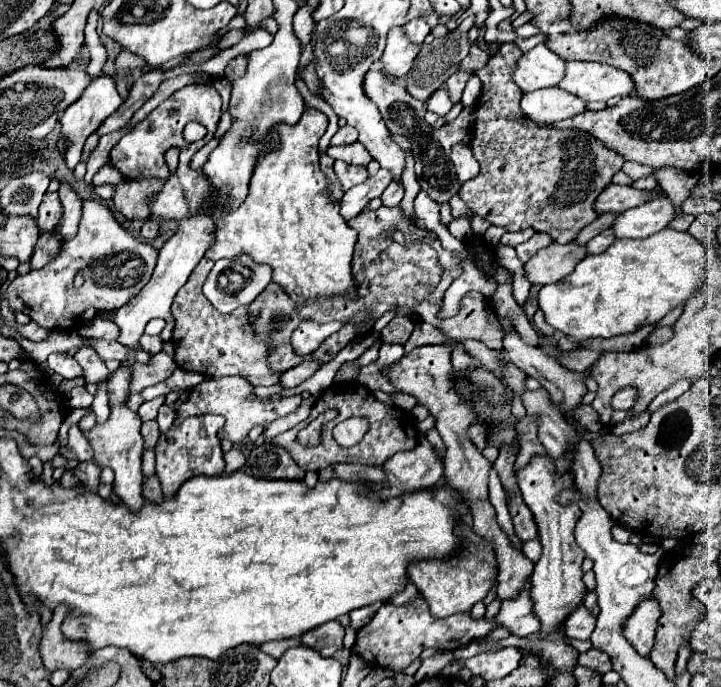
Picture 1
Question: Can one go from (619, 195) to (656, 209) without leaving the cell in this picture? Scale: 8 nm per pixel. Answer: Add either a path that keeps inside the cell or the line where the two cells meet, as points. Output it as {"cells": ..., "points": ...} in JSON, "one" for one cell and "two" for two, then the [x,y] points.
{"cells":"two","points":[[618,215],[654,200],[654,197],[657,195]]}

